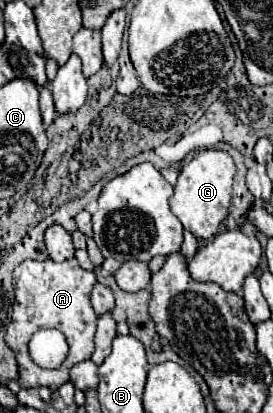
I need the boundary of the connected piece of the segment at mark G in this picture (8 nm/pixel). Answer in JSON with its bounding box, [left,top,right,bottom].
[171,149,235,239]

